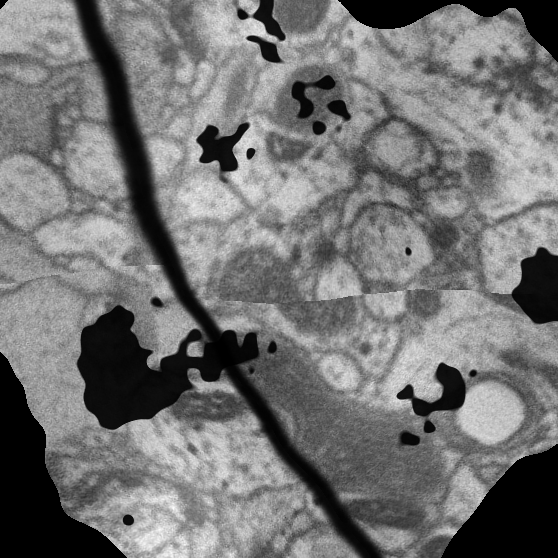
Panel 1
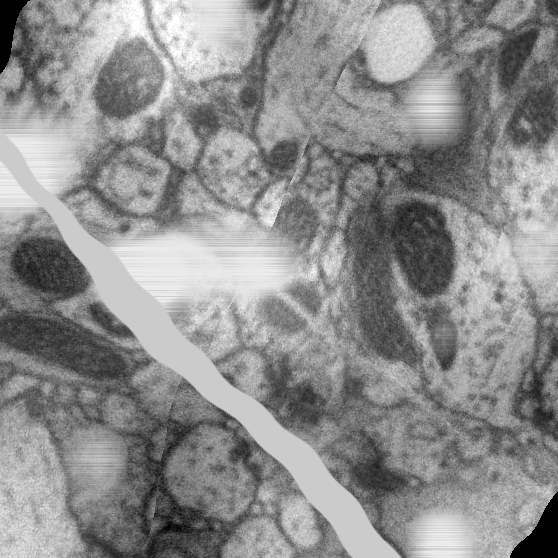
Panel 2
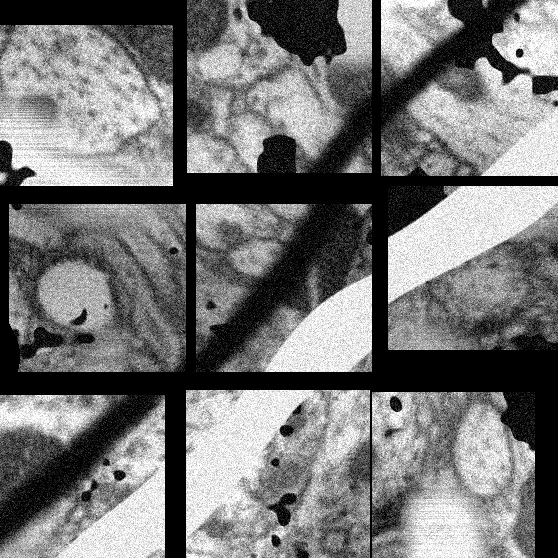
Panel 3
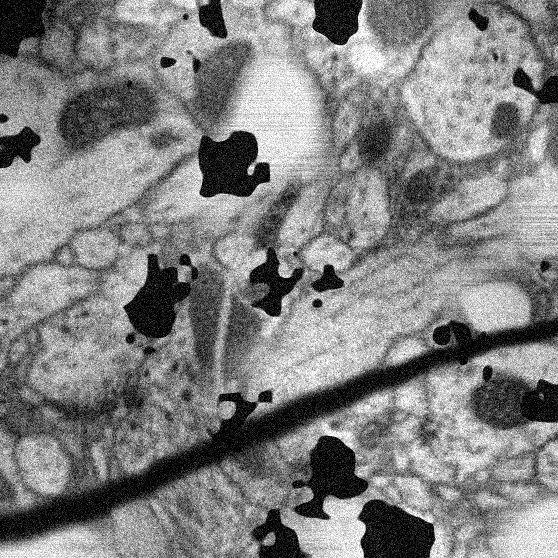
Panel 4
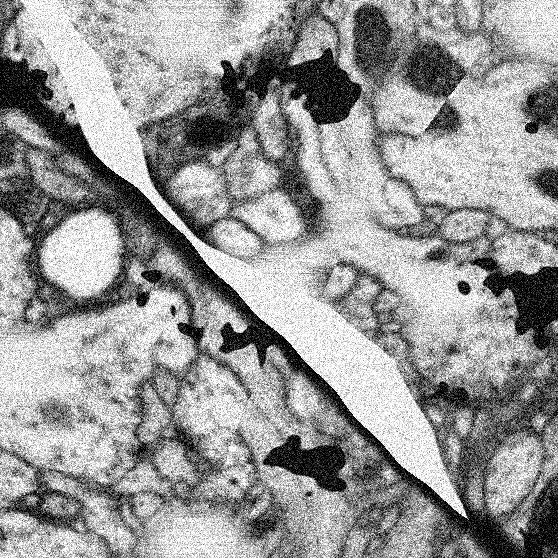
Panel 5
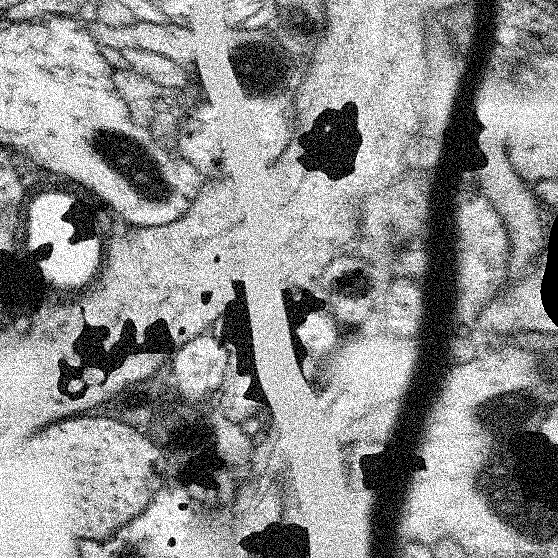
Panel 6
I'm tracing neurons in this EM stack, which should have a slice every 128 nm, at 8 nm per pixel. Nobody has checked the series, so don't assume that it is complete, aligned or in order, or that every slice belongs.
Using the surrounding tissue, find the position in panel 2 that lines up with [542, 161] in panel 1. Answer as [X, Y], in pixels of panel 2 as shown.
[104, 28]

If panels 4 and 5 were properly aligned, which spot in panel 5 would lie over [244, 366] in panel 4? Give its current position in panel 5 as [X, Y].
[280, 379]

